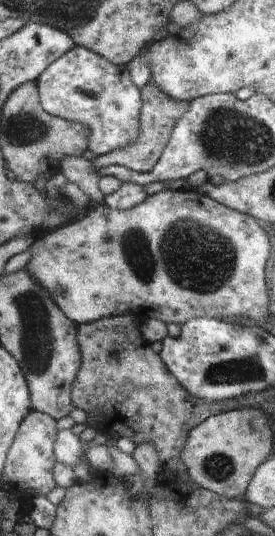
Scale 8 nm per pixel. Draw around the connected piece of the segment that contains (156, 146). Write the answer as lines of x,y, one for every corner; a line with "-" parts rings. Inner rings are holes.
149,79
148,83
140,89
142,107
140,110
137,138
128,147
116,149
104,155
99,155
97,160
93,161
101,168
107,165
121,165
137,172
150,171
159,160
161,153
167,143
175,123
187,112
190,103
187,101
171,99

